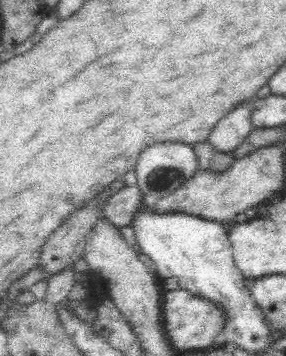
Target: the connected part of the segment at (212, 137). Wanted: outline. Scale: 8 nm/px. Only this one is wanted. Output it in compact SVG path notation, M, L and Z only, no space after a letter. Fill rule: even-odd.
M252 101L237 106L213 125L206 141L221 153L232 153L247 139L251 127Z

